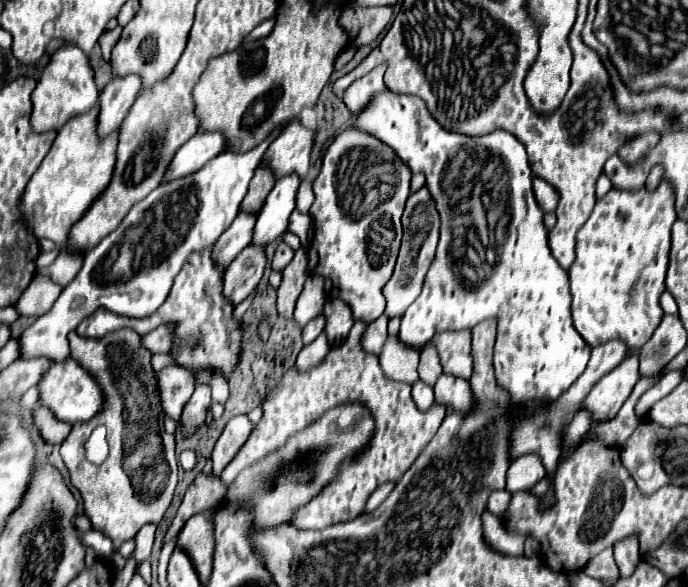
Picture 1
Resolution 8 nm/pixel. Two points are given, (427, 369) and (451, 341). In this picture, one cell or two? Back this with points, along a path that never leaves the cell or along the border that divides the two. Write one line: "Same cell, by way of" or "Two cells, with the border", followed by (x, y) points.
Two cells, with the border (431, 343), (431, 345), (435, 345), (435, 349), (438, 349), (438, 354), (443, 368), (443, 373)

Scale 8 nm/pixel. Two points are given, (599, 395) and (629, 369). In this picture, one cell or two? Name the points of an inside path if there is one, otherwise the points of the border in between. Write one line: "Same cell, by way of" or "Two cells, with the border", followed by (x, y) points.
Same cell, by way of (612, 385)

